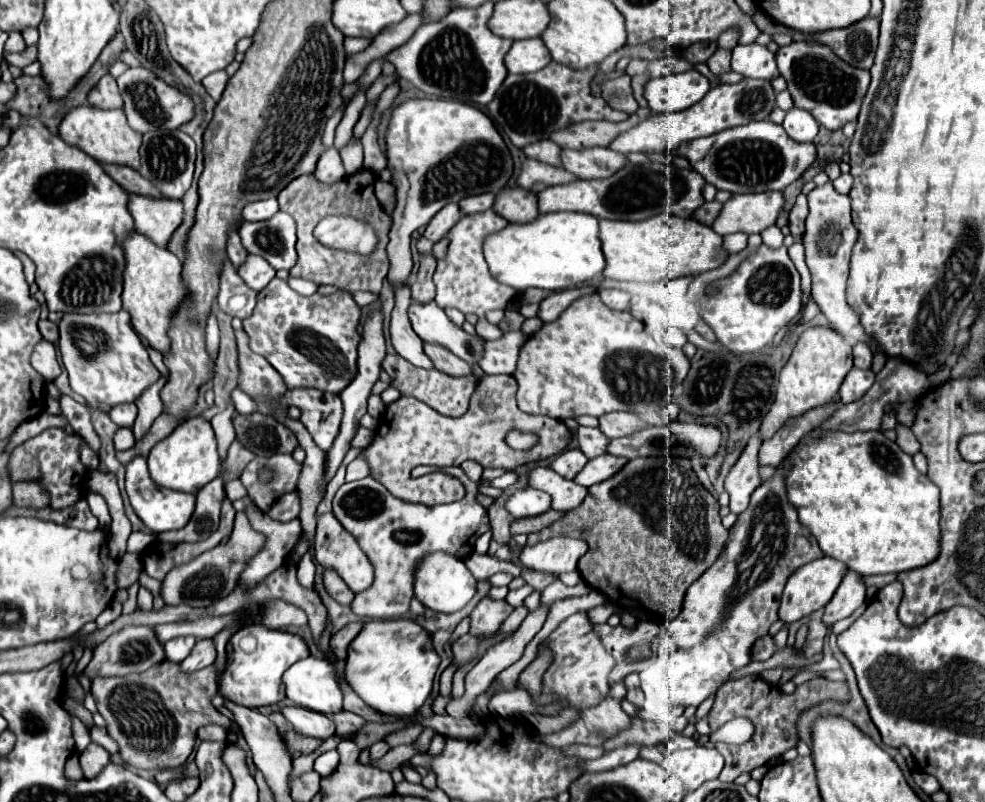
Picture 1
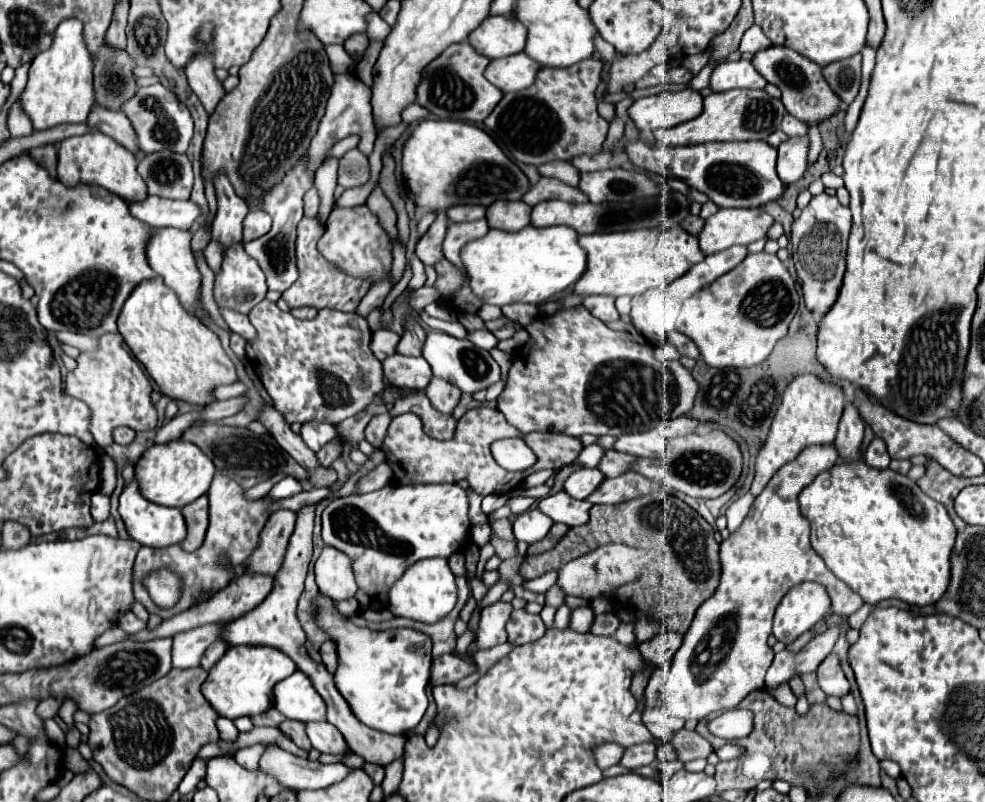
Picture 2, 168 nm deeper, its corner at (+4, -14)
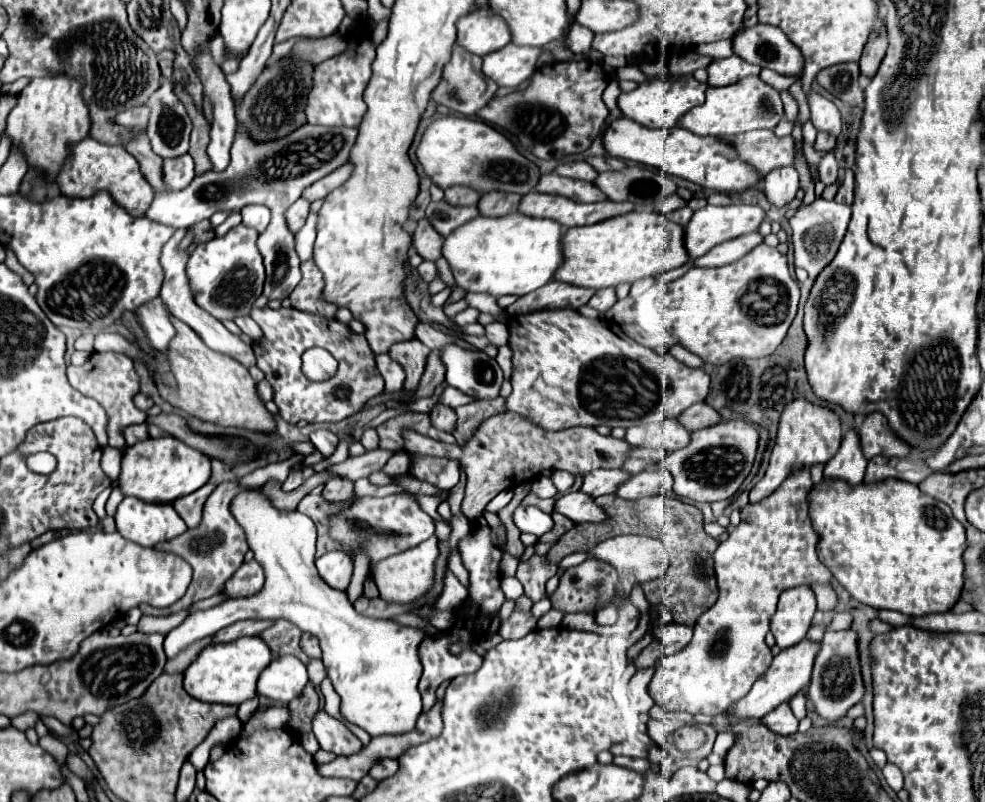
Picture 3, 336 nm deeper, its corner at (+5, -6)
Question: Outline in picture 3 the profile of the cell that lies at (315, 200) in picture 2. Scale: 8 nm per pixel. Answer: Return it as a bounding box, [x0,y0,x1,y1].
[285,198,309,234]

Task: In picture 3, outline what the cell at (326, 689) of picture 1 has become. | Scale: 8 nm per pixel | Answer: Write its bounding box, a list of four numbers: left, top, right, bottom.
[257,656,309,704]

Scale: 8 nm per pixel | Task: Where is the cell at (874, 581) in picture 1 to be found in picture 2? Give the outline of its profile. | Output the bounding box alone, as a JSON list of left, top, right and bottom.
[660,444,862,720]

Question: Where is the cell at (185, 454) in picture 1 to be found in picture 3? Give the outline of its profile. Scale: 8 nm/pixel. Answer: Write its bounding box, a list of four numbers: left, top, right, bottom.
[117,436,211,504]

